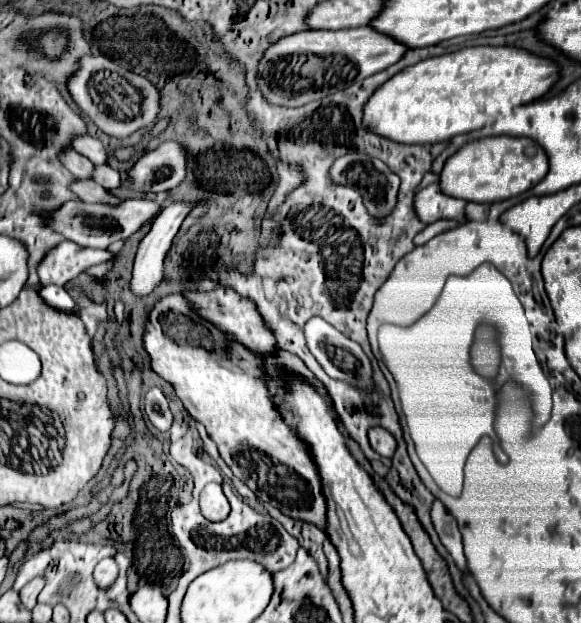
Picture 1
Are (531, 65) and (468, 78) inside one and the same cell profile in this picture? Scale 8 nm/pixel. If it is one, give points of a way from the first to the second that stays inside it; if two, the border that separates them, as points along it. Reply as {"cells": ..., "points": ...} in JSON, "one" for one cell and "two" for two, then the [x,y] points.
{"cells":"one","points":[[515,62],[481,79]]}

